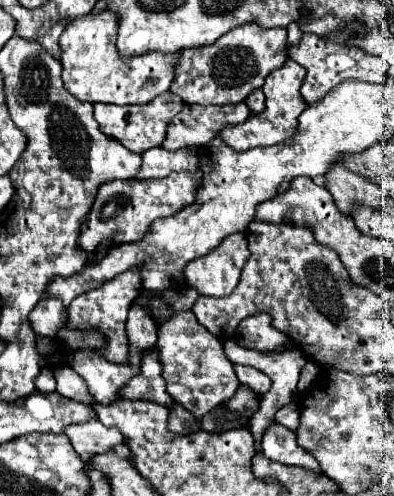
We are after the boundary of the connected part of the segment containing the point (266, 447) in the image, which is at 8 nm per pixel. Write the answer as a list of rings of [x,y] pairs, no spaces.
[[[270,424],[264,430],[260,446],[262,446],[262,454],[274,462],[288,464],[288,466],[302,466],[302,468],[320,472],[314,456],[306,454],[302,448],[298,448],[296,434],[280,424]]]

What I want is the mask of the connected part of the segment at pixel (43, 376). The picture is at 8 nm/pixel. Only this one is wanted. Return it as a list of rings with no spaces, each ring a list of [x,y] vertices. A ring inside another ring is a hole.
[[[40,370],[40,376],[36,376],[34,386],[36,386],[36,390],[38,390],[40,394],[50,394],[50,392],[54,392],[56,380],[54,380],[52,370]]]

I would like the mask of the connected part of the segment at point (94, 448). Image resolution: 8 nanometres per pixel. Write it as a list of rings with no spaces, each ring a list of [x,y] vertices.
[[[96,418],[88,420],[84,424],[72,424],[64,430],[64,434],[70,438],[72,448],[82,458],[90,458],[92,454],[114,450],[120,444],[124,444],[124,436],[120,436],[120,432],[116,432],[116,428],[106,428]]]

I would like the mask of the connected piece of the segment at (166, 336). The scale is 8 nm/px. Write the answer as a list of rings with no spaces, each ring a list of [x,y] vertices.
[[[176,312],[170,320],[158,326],[158,342],[154,346],[162,364],[166,392],[174,402],[182,404],[196,418],[202,418],[218,404],[230,400],[240,386],[234,366],[224,356],[222,342],[198,324],[194,312]]]

